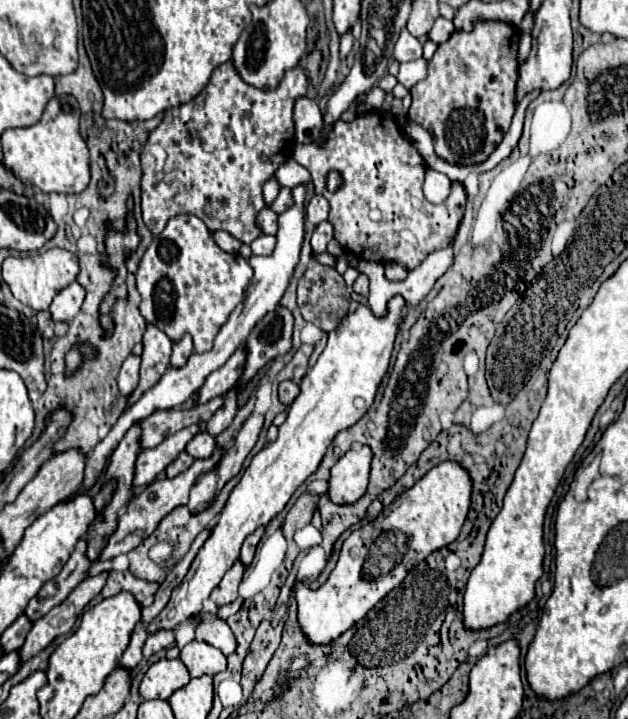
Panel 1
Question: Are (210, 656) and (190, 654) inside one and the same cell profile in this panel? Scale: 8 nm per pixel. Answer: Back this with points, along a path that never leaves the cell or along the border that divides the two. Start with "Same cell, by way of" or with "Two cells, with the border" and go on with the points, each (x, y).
Same cell, by way of (190, 652)

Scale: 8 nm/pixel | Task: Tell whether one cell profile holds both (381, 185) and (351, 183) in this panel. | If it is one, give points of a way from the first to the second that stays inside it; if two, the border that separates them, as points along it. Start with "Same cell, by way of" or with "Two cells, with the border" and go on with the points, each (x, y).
Same cell, by way of (365, 191)

